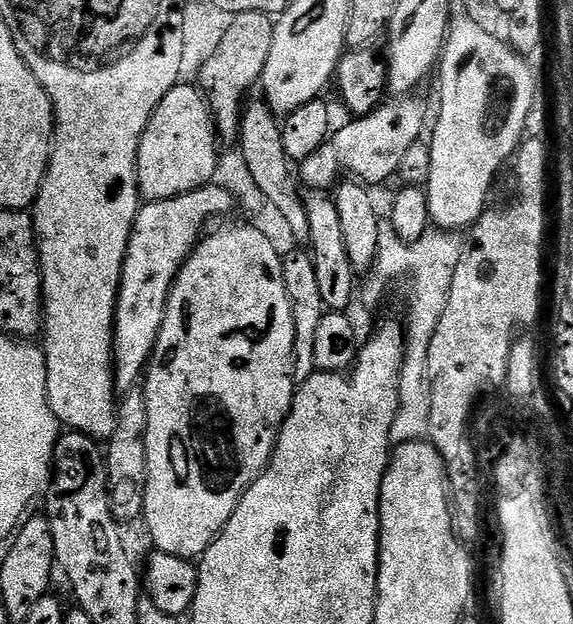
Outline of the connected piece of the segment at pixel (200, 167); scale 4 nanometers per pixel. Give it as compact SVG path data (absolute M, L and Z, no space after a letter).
M179 83L171 91L167 91L159 107L155 107L147 123L147 131L143 131L143 139L139 143L137 188L142 198L146 202L166 201L210 184L212 176L219 172L217 145L219 146L217 126L213 123L213 115L204 92L193 83Z

